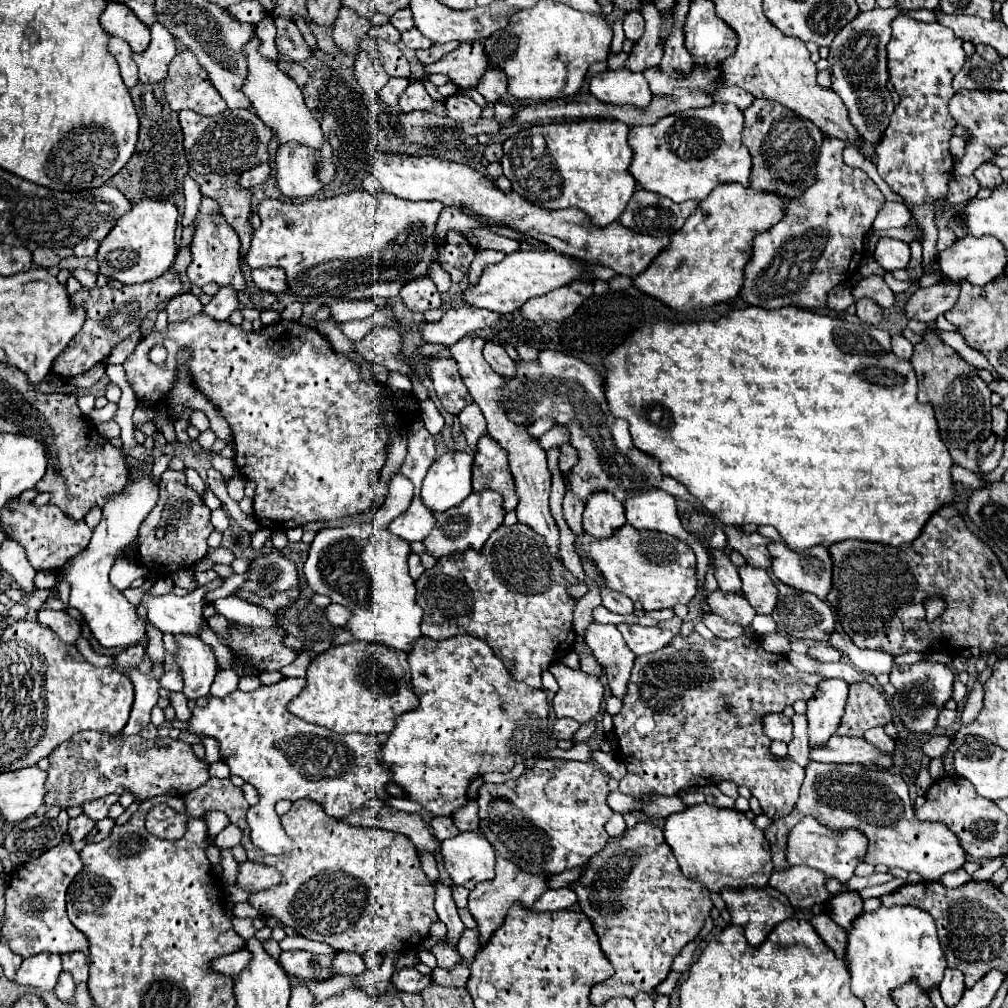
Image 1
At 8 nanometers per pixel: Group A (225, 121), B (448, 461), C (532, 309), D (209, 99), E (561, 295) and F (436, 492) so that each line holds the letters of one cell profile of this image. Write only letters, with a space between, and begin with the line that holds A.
A
B F
C E
D

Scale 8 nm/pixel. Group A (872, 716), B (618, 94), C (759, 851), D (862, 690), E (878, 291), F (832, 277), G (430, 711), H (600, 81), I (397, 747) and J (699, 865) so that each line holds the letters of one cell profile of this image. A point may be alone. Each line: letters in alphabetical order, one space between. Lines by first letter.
A D
B H
C J
E
F
G I

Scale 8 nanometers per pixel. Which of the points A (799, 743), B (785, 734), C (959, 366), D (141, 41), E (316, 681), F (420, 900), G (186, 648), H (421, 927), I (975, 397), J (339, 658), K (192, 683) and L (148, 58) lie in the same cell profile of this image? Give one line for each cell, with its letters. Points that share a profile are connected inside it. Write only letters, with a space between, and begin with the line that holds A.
A
B
C I
D
E J
F H
G K
L

